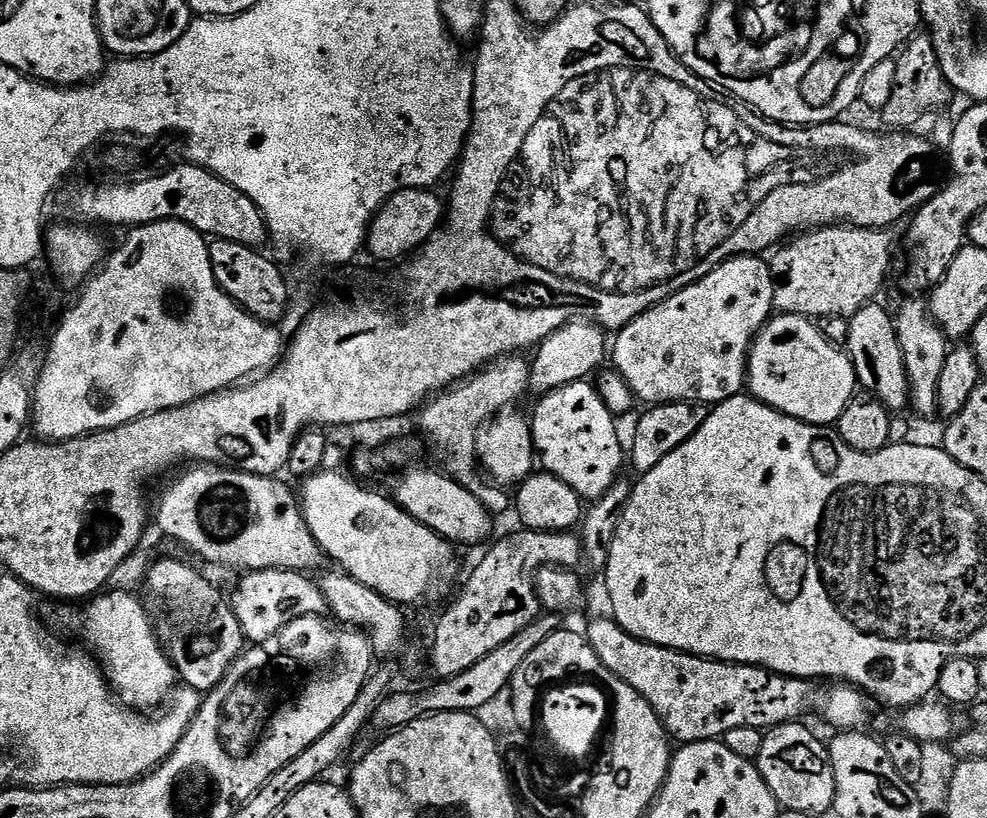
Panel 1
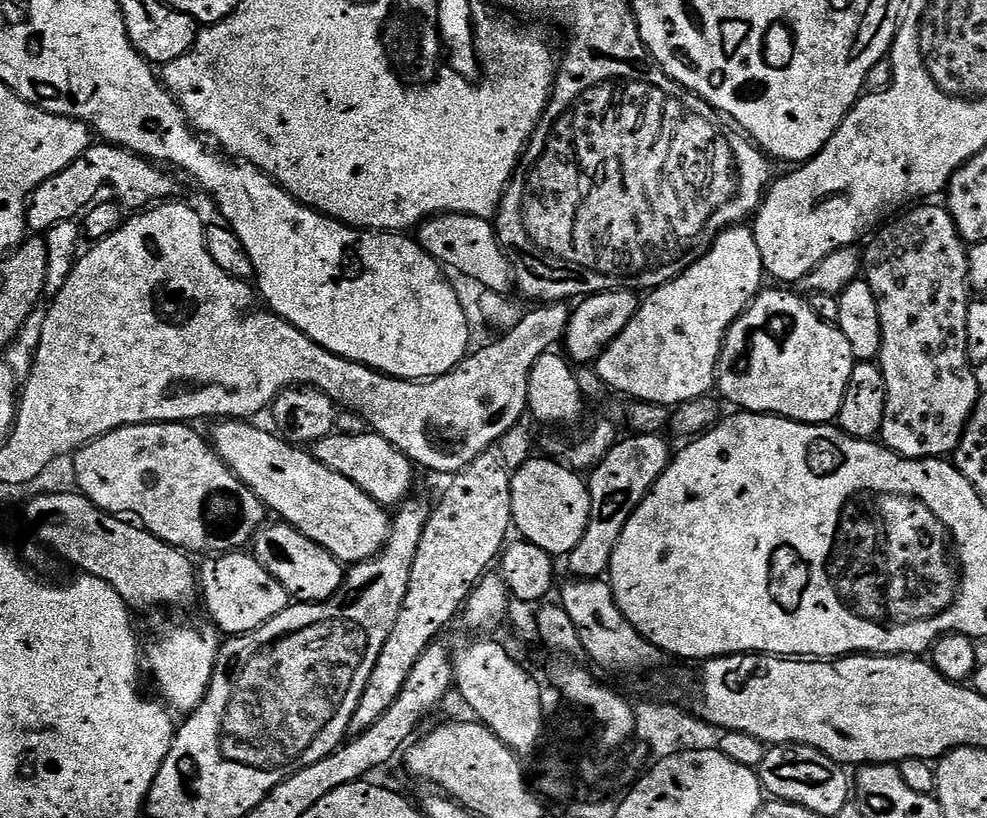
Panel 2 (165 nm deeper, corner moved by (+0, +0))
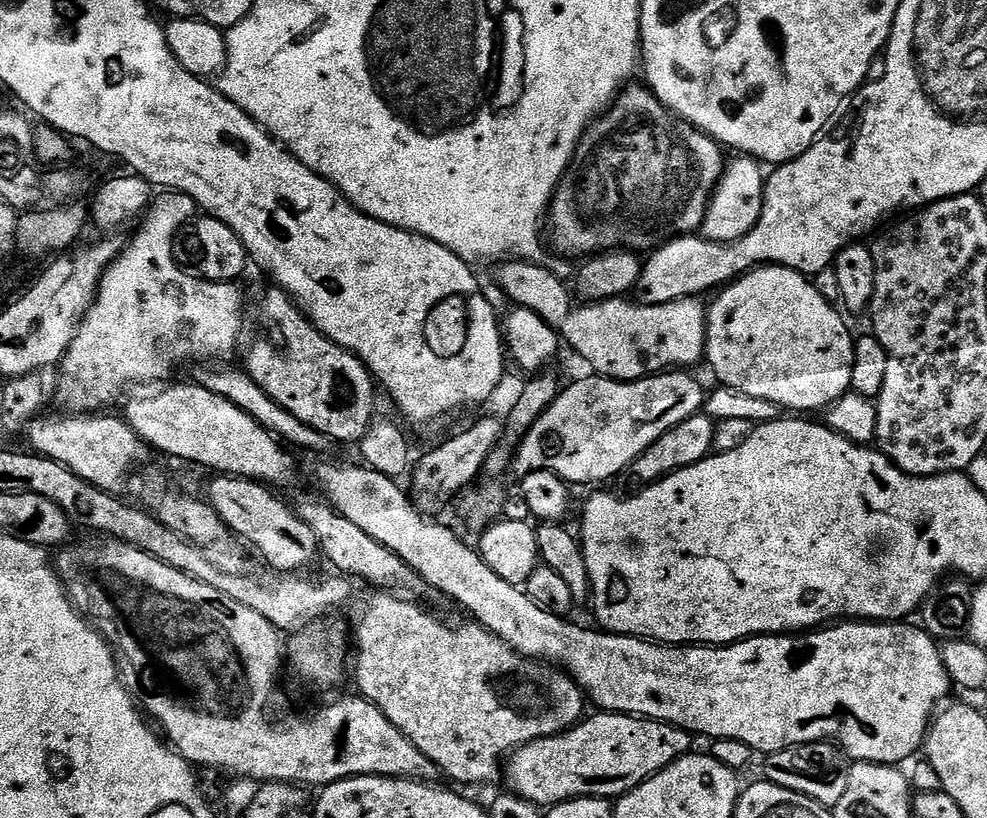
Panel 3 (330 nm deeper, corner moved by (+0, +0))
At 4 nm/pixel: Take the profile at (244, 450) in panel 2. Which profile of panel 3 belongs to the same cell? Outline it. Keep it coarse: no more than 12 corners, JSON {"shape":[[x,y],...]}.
{"shape":[[195,382],[132,400],[149,449],[288,484],[285,445]]}

